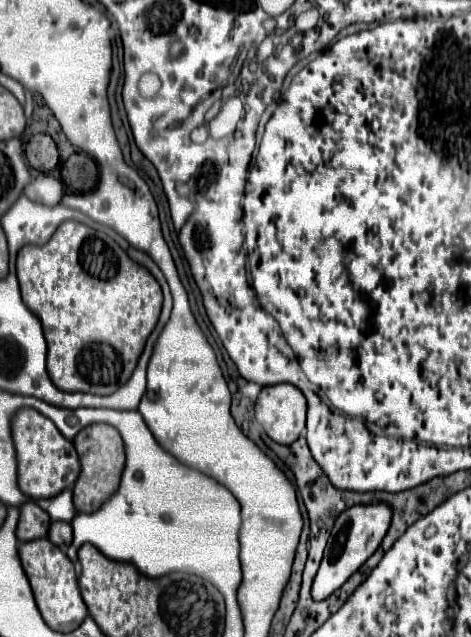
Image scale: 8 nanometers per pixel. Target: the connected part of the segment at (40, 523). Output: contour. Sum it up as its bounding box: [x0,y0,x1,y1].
[16,502,50,542]

